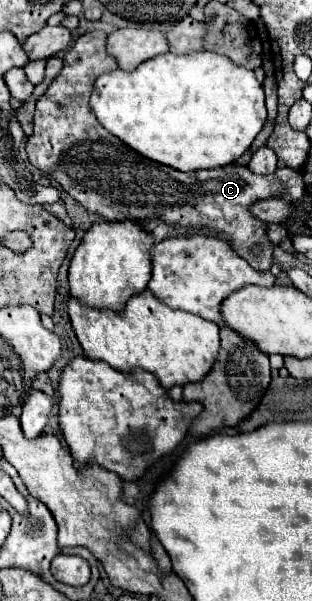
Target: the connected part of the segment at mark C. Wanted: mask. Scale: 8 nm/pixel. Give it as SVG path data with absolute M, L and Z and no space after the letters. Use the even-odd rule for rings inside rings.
M101 30L87 32L71 44L71 48L63 56L63 70L51 82L47 92L37 100L37 108L33 116L33 134L27 138L29 162L35 168L47 172L53 180L57 180L63 186L63 190L67 190L75 200L79 200L81 206L85 206L93 214L99 214L107 222L149 218L149 220L161 220L173 226L191 228L199 232L207 228L217 236L223 234L221 238L225 238L227 244L235 250L235 254L247 260L251 268L259 272L269 270L273 260L273 244L267 238L265 222L261 222L251 214L251 206L259 200L269 200L283 194L285 188L283 188L283 182L277 178L277 174L267 174L267 176L253 174L247 166L239 166L239 164L227 164L223 168L211 168L211 170L179 172L171 166L163 166L153 160L147 160L145 156L131 150L119 138L109 134L89 110L89 96L91 96L95 76L115 66L117 66L117 60L107 52L107 34ZM255 242L259 242L263 248L263 254L259 258L251 254L251 248Z

